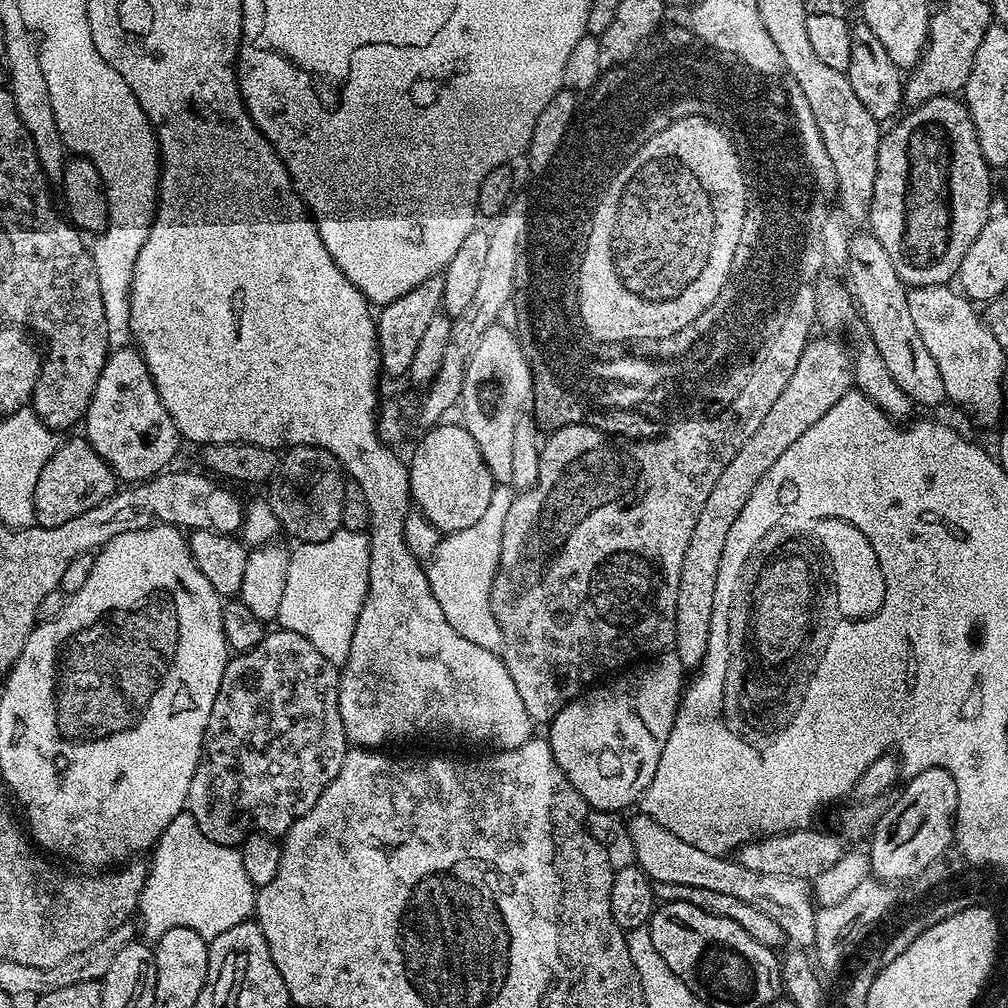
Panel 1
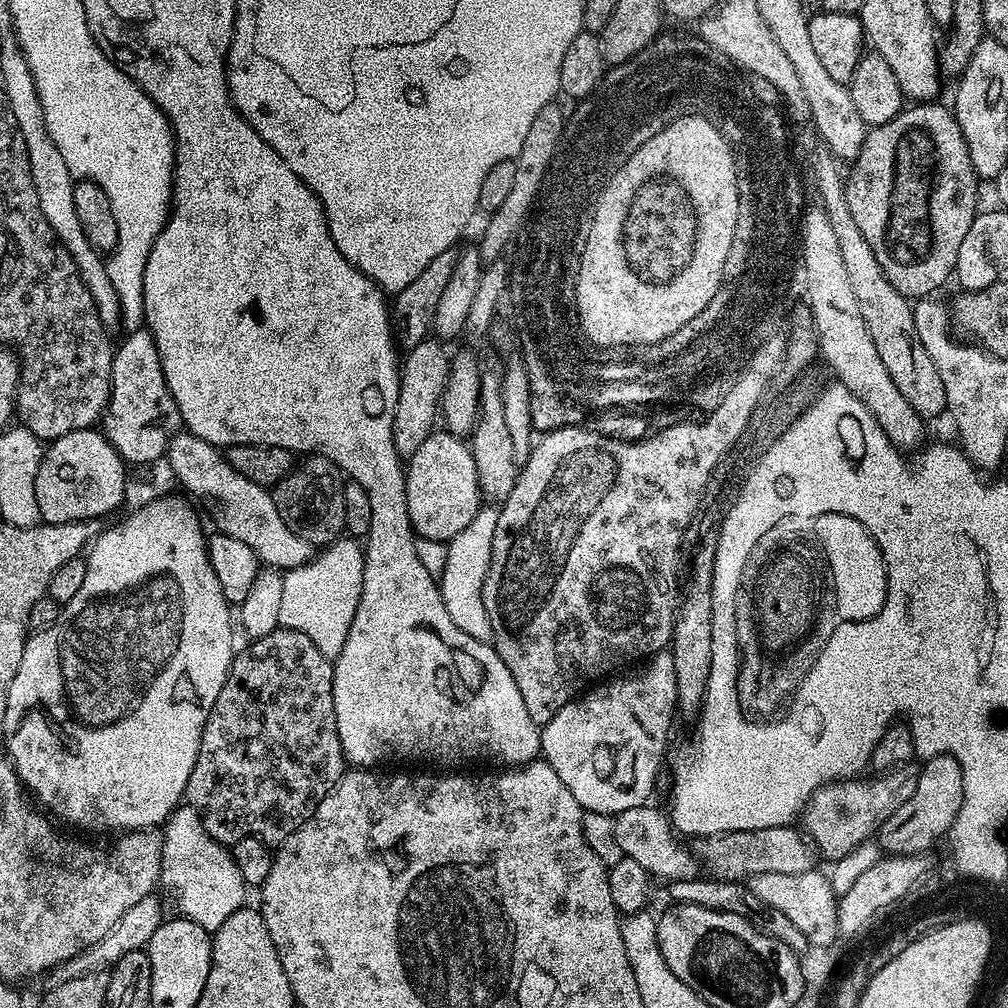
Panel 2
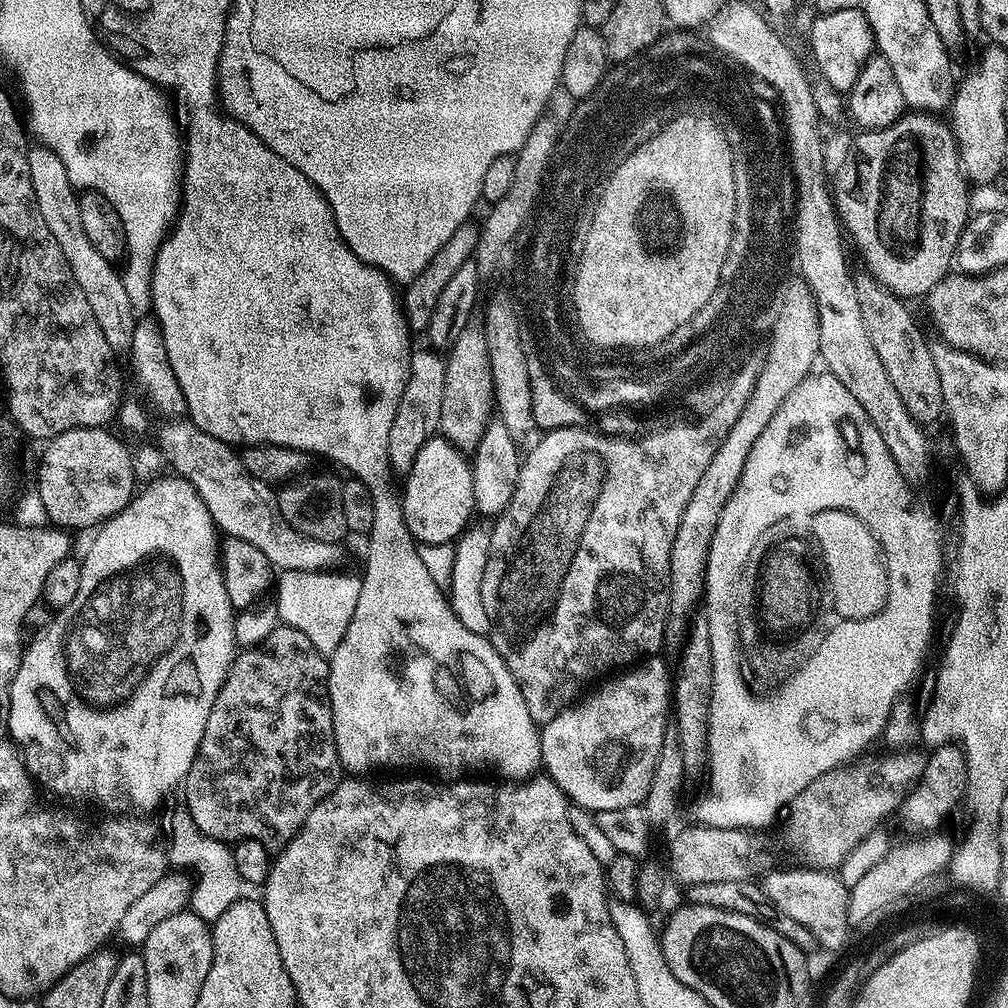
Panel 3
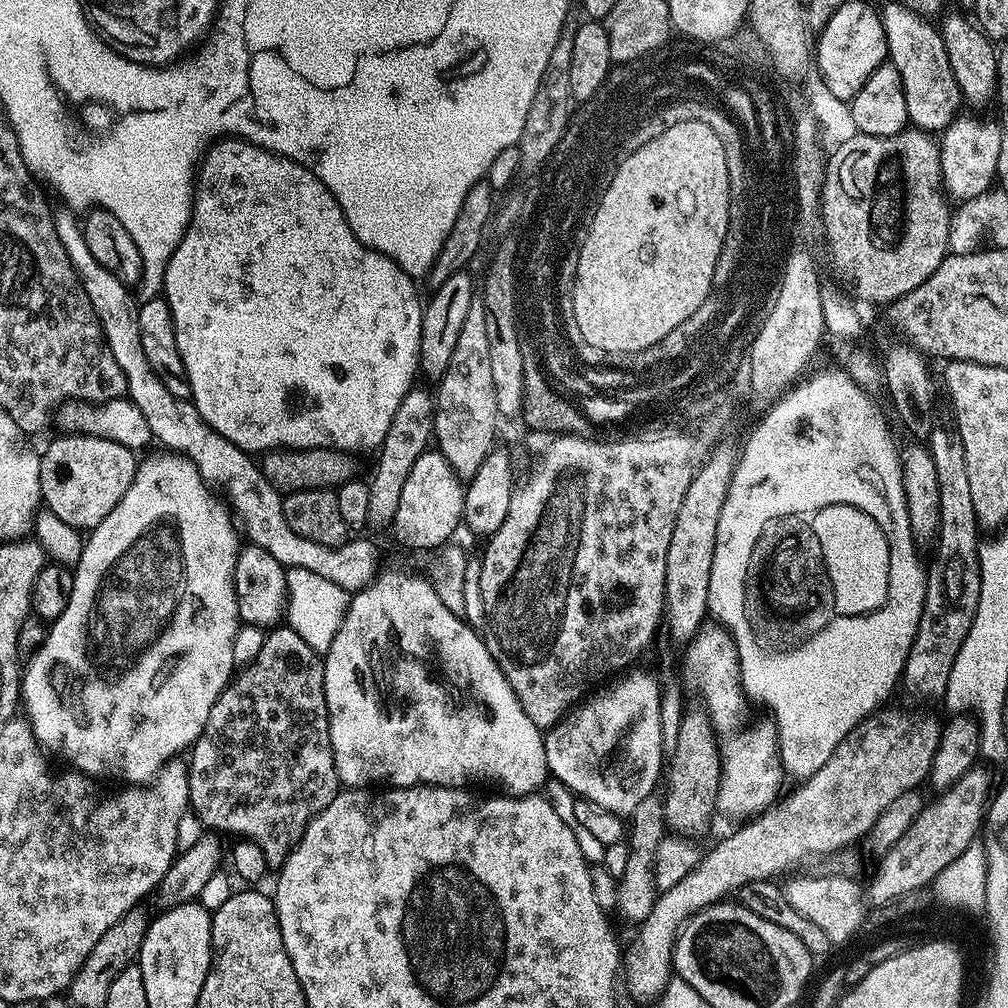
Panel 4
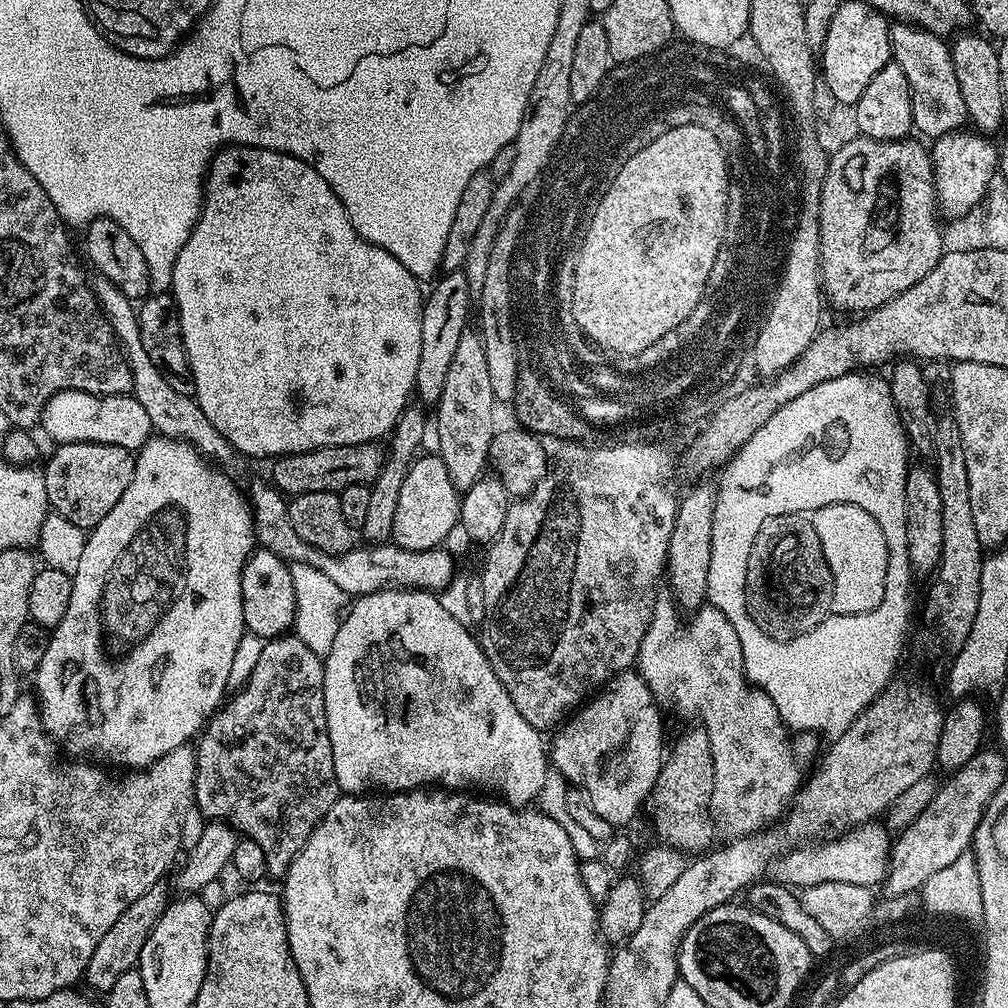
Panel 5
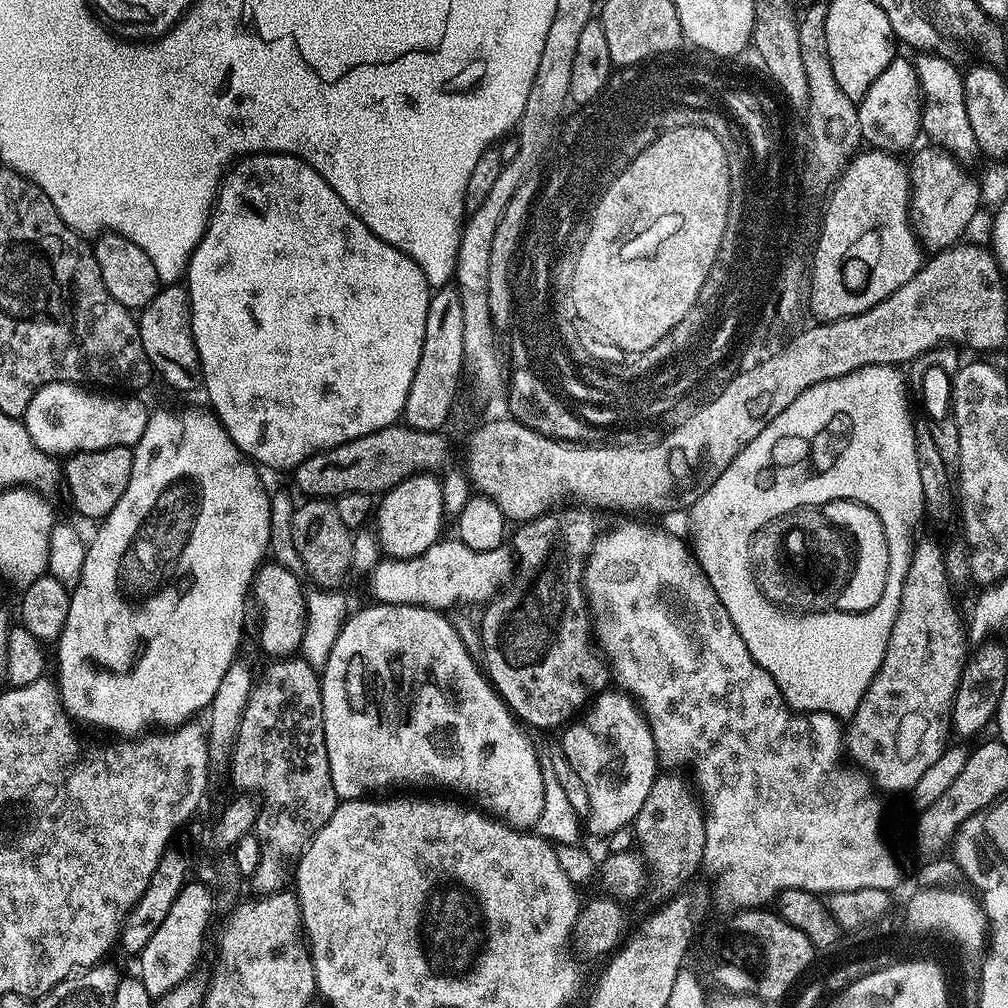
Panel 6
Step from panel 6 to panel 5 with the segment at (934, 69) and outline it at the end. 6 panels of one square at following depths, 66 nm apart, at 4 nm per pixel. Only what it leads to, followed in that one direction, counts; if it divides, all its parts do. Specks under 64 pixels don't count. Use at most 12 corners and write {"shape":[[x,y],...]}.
{"shape":[[907,22],[891,25],[921,137],[963,129],[968,111],[952,49]]}

